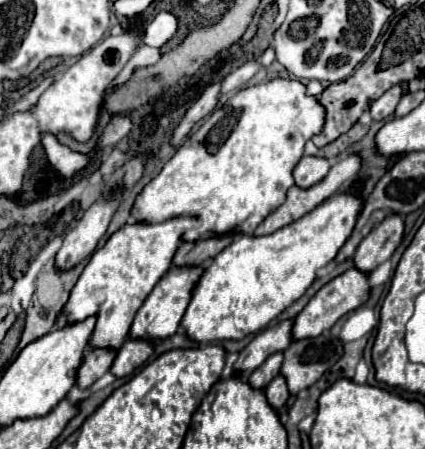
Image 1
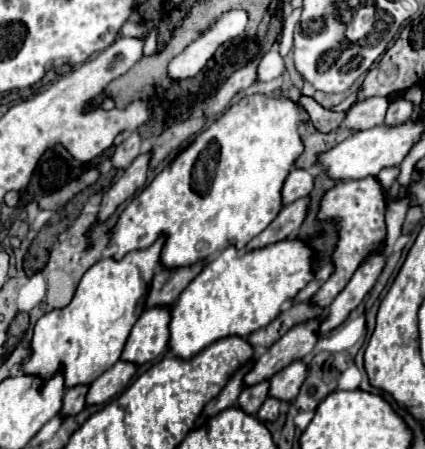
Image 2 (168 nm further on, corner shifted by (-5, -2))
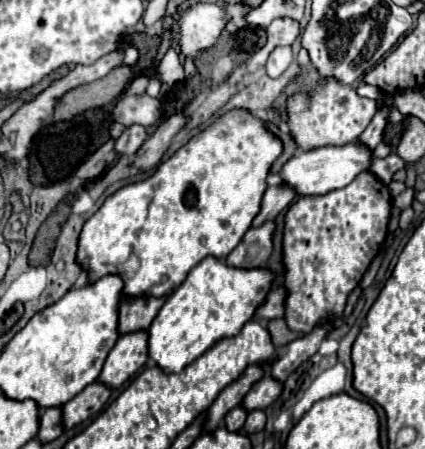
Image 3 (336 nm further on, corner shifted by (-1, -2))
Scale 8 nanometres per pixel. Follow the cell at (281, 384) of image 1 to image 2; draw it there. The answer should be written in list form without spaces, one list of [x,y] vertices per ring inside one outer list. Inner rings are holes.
[[[268,397],[260,407],[260,411],[256,413],[256,417],[266,423],[266,421],[276,421],[278,413],[280,413],[280,401],[276,401],[274,397]]]

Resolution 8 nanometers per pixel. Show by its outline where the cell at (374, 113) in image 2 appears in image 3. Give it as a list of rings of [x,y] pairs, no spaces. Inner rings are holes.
[[[328,79],[322,85],[318,85],[312,97],[298,93],[292,99],[288,99],[288,115],[290,115],[288,125],[300,149],[316,149],[322,145],[344,145],[356,141],[364,133],[376,111],[378,111],[376,101],[358,97],[354,87],[348,85],[342,89],[338,81]]]

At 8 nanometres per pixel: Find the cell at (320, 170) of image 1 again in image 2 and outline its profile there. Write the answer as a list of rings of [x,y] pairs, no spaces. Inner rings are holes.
[[[292,169],[282,187],[282,205],[290,205],[296,199],[306,197],[314,187],[314,175],[304,169]]]

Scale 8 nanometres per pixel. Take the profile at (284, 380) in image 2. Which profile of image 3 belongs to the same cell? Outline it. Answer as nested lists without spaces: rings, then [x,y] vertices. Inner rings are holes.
[[[270,373],[260,379],[252,389],[250,393],[244,397],[242,405],[248,409],[248,411],[254,411],[254,409],[266,409],[268,405],[272,405],[280,395],[282,395],[282,389],[284,385],[280,381],[276,381]]]

